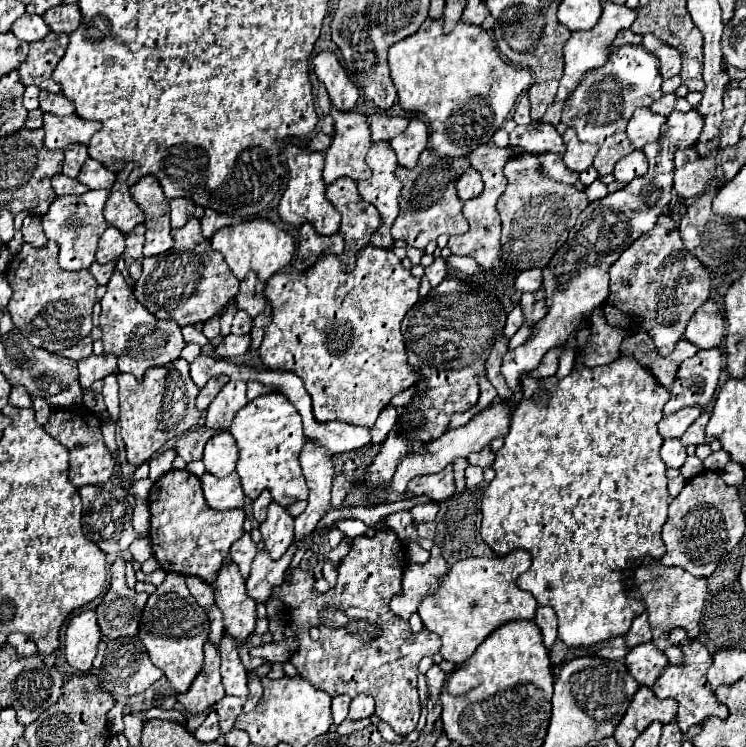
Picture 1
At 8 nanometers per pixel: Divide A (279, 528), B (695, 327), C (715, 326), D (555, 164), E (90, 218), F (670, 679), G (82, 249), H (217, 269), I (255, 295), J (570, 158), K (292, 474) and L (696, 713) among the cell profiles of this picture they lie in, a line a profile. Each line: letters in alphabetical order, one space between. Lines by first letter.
A
B C
D
E G
F L
H
I
J
K

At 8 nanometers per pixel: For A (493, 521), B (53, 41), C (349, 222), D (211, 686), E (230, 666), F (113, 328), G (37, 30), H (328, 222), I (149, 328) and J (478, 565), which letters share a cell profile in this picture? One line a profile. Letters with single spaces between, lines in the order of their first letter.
A
B
C
D
E
F I
G
H
J

